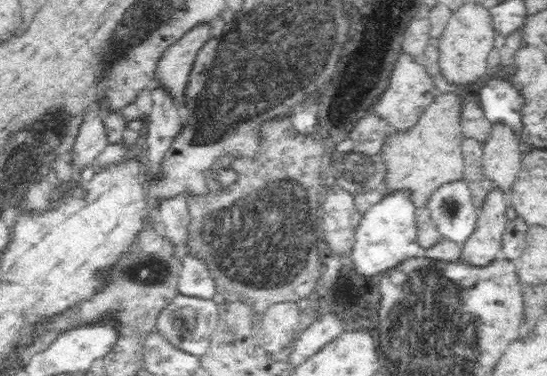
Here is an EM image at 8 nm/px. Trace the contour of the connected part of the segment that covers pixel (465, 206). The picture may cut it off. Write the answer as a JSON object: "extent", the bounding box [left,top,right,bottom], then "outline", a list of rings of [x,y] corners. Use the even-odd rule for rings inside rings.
{"extent":[424,179,479,244],"outline":[[[466,179],[446,182],[430,194],[424,208],[442,239],[465,244],[477,228],[479,217],[471,203],[472,187]]]}

